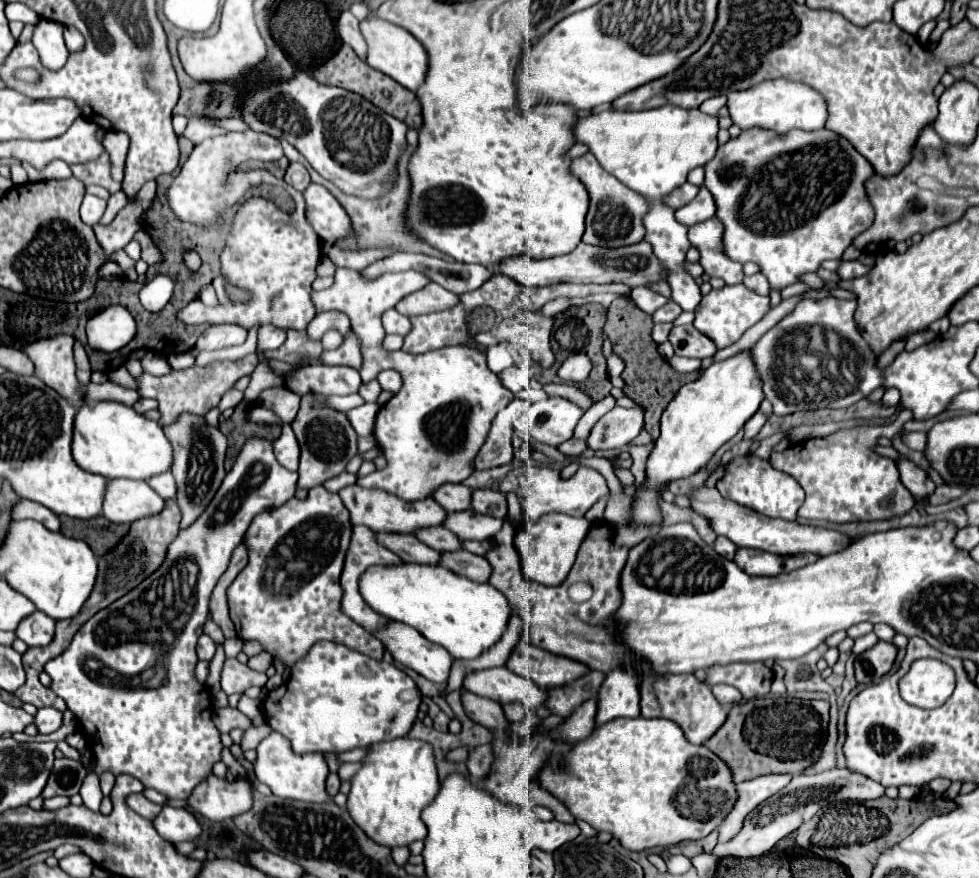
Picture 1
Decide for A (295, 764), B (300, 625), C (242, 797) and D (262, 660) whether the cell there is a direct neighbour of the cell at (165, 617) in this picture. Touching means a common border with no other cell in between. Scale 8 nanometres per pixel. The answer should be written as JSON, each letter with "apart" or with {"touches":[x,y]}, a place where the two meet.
{"A":"apart","B":{"touches":[261,512]},"C":{"touches":[197,784]},"D":"apart"}

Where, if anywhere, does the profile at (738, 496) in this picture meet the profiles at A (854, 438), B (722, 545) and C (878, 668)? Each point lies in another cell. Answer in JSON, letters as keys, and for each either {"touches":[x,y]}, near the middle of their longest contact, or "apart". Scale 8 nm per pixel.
{"A":{"touches":[795,481]},"B":"apart","C":"apart"}

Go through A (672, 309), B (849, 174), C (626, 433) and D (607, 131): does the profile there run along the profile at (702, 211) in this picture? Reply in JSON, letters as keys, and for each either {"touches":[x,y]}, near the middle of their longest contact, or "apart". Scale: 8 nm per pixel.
{"A":"apart","B":{"touches":[711,197]},"C":"apart","D":{"touches":[678,221]}}

